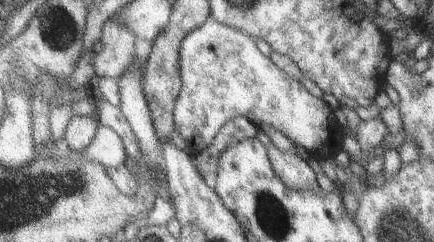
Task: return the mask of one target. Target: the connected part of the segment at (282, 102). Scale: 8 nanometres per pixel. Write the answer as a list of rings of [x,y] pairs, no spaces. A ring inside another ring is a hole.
[[[209,17],[181,40],[180,89],[172,108],[172,121],[178,138],[184,141],[183,152],[193,157],[214,139],[224,122],[245,117],[259,129],[260,125],[275,128],[316,160],[333,158],[343,138],[333,110],[271,63],[255,43],[250,36]]]

